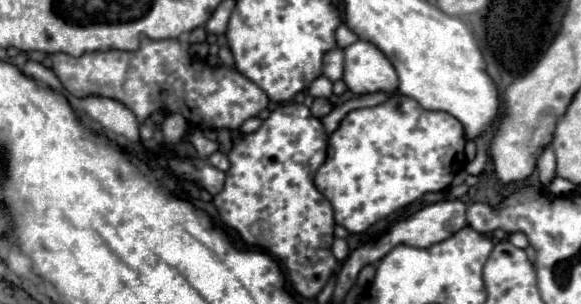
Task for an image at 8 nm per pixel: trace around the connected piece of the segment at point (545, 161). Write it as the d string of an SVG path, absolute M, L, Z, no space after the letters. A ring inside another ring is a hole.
M551 142L545 144L545 148L543 148L541 156L539 156L537 166L539 166L539 178L541 178L541 182L547 184L555 176L555 152L551 148Z

